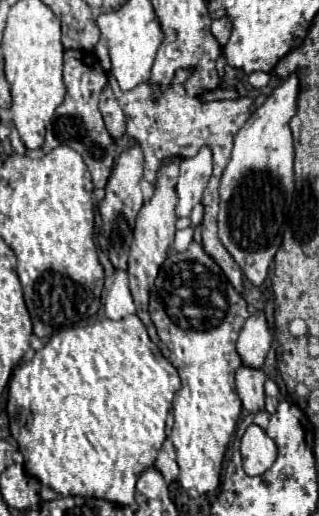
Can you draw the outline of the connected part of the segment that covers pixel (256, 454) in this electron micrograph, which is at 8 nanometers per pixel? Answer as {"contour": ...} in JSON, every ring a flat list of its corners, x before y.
{"contour":[[250,425,242,437,240,453,246,475,262,475,274,463,276,445,258,425]]}

